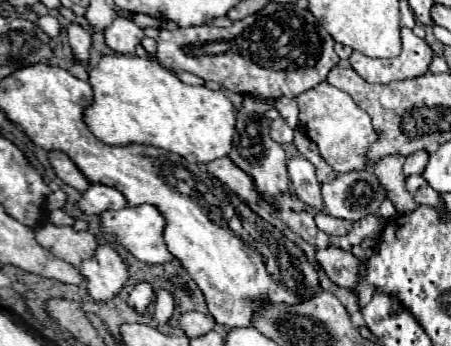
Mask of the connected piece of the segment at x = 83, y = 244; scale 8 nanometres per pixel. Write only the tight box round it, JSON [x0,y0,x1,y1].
[35,222,97,266]

